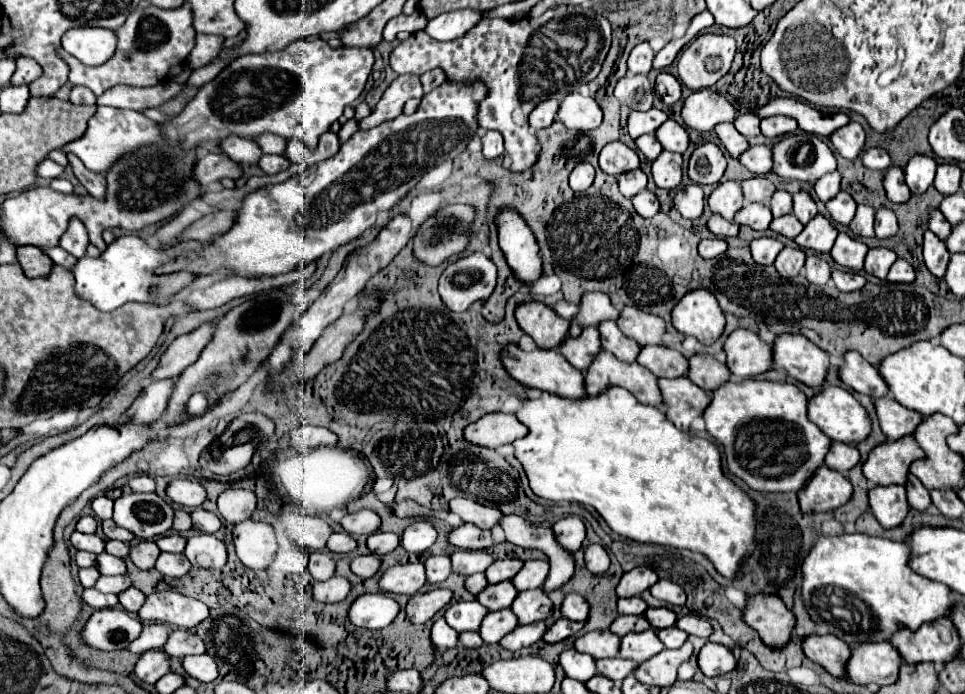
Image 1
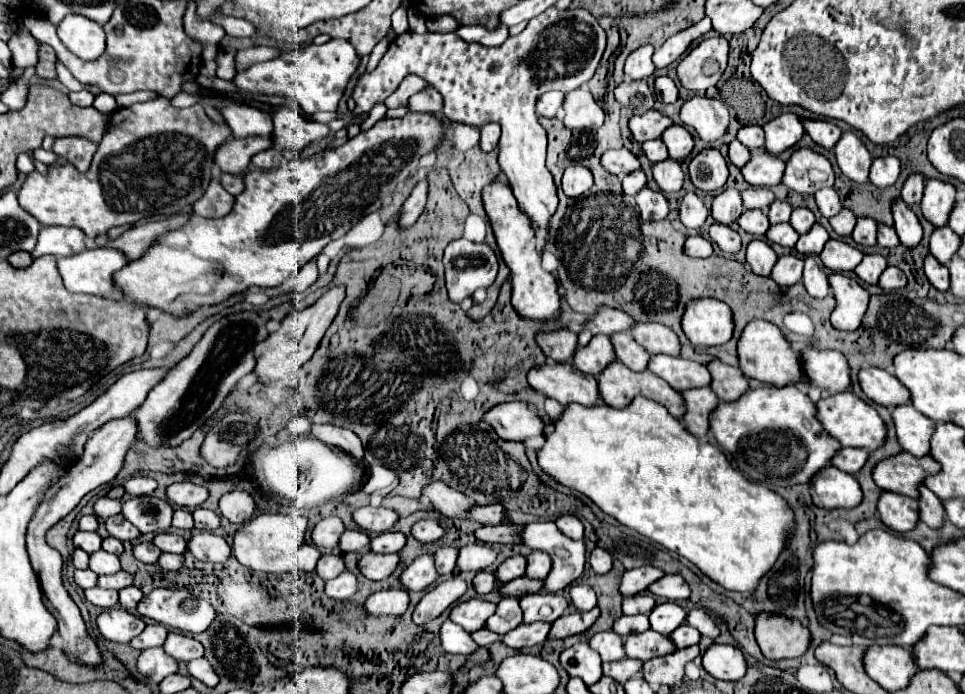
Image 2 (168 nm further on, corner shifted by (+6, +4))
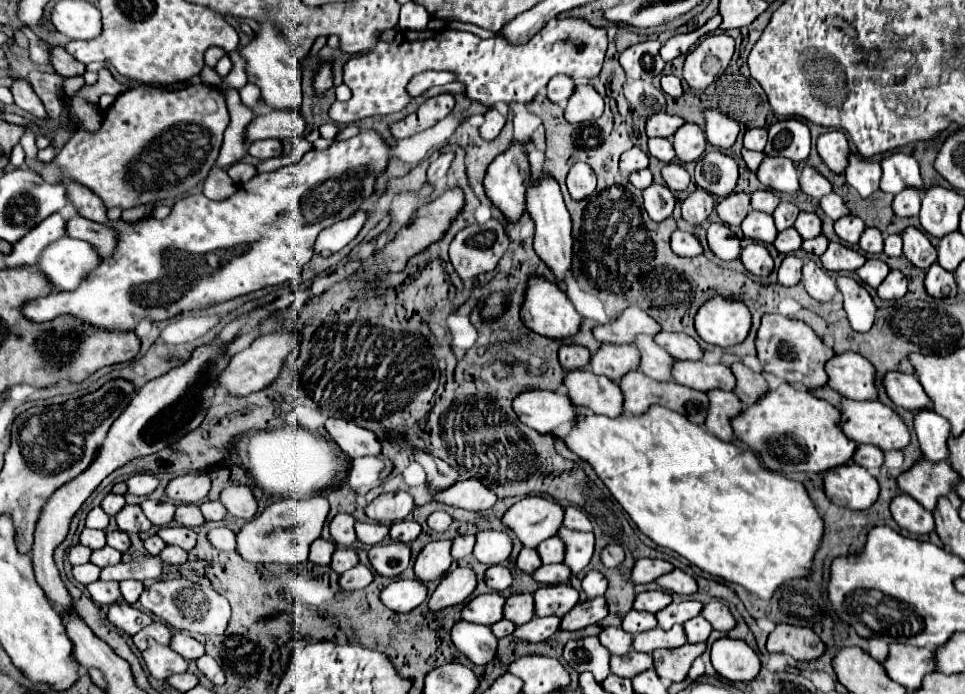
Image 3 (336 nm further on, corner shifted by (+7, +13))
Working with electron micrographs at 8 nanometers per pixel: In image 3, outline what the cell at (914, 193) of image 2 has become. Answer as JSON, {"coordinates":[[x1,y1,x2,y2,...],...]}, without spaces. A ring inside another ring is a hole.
{"coordinates":[[904,189,898,193,892,201,892,211,894,215,900,217,914,217,920,211,920,191,916,189]]}

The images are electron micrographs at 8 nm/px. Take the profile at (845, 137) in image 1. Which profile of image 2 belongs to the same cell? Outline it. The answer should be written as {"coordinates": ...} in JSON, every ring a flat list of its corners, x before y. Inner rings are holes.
{"coordinates":[[847,130,841,134,841,140,833,148,837,156,837,164,841,172,855,180,855,182,867,182,869,180,869,166,871,166,871,154,865,148,863,140,853,132]]}

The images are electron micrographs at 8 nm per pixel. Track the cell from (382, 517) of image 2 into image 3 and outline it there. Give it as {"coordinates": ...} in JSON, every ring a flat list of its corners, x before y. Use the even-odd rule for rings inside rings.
{"coordinates":[[396,491,396,493,384,493,376,497,370,505,366,505,366,515,372,521,392,525,404,521,414,511,414,507,416,507,414,499,408,493]]}

